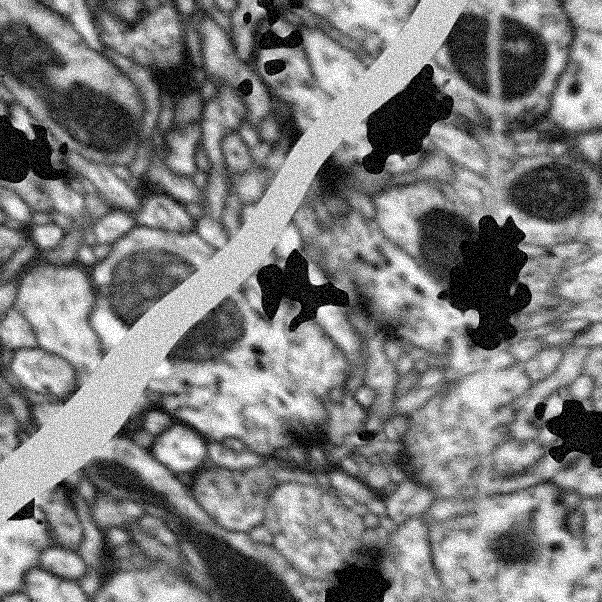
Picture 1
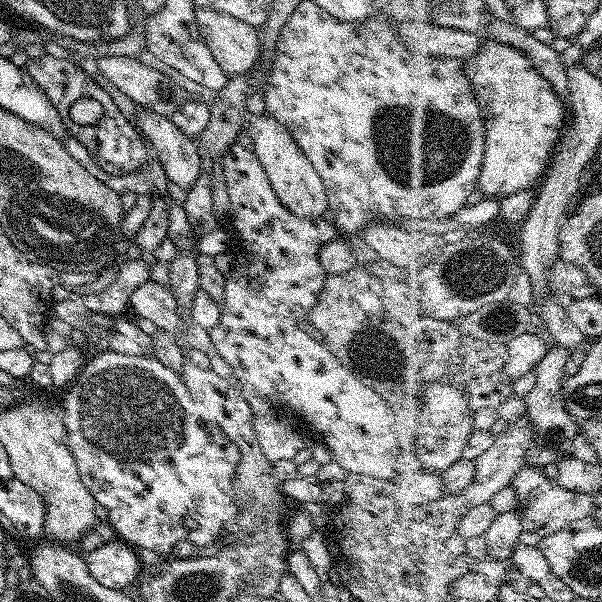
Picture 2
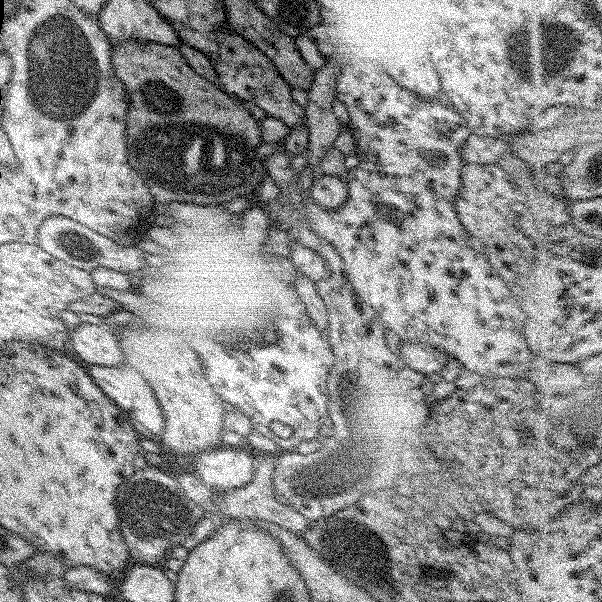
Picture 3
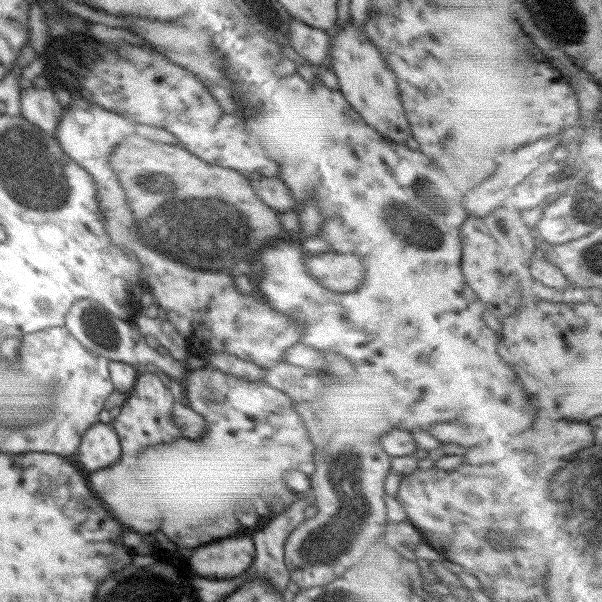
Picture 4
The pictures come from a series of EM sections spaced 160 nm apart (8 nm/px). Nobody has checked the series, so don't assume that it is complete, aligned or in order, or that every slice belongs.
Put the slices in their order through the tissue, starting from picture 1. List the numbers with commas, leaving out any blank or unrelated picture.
1, 2, 3, 4

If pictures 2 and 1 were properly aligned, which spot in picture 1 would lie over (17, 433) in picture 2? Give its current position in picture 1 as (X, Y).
(43, 307)

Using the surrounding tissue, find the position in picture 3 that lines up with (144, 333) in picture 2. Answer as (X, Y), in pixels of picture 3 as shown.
(273, 246)

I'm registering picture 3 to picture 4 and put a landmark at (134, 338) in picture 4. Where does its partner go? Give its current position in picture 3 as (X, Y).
(126, 256)

